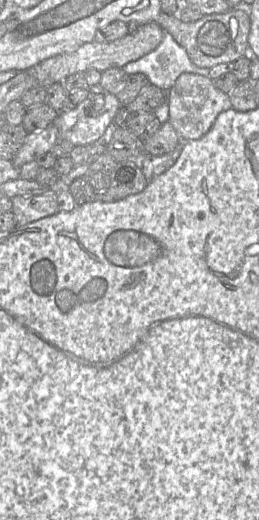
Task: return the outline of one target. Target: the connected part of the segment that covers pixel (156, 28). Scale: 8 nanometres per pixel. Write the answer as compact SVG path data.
M156 22L140 24L133 33L128 33L122 38L109 43L97 43L94 40L84 43L73 52L59 54L50 57L43 62L29 68L29 72L37 81L38 86L48 87L63 80L74 73L84 73L95 69L103 72L109 68L122 68L127 63L135 61L154 50L162 41L165 31Z

